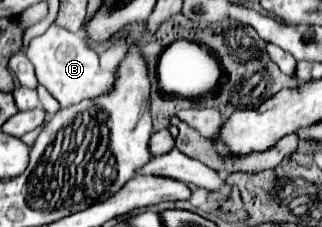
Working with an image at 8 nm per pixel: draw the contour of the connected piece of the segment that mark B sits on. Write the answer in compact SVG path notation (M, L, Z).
M51 25L43 35L33 37L25 55L35 67L37 81L61 103L61 107L99 97L99 93L107 93L107 89L111 89L111 81L115 79L111 71L103 71L99 67L97 53L87 47L87 43L77 33L59 29L57 25Z

